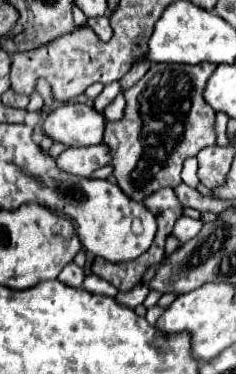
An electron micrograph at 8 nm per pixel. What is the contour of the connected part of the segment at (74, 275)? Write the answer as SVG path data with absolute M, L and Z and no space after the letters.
M69 262L69 264L61 270L61 274L59 274L59 280L61 280L63 284L75 286L75 288L79 288L79 286L83 284L83 278L85 278L85 270L83 270L81 266L77 266L75 262Z

